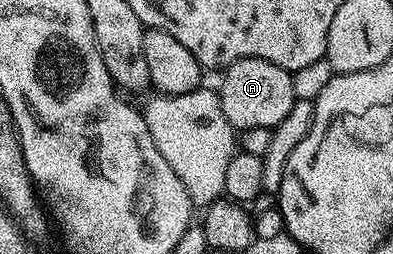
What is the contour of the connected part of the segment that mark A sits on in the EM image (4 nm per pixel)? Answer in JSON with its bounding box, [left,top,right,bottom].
[217,57,295,132]

